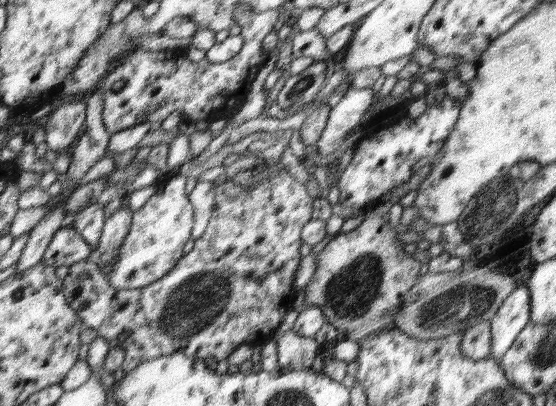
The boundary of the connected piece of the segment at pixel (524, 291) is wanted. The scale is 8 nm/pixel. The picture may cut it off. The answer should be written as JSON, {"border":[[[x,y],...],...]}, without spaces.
{"border":[[[528,284],[517,286],[501,304],[500,310],[490,319],[492,350],[488,357],[500,360],[513,346],[517,336],[530,322],[530,289]]]}

